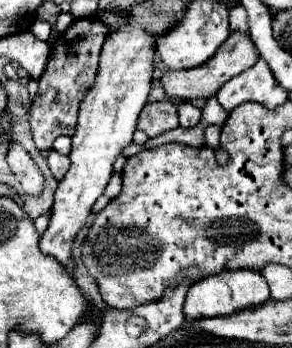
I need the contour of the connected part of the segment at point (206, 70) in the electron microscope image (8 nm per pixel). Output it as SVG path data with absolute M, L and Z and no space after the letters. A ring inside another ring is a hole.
M230 33L228 39L218 47L218 51L216 51L216 55L212 59L208 59L206 63L202 63L200 67L194 67L194 69L178 69L178 71L166 69L158 83L162 85L162 89L164 89L164 93L168 97L176 97L176 99L184 99L184 101L208 99L228 79L232 79L240 71L252 67L252 63L256 63L256 59L258 59L258 51L256 51L254 43L250 41L250 37L248 35L240 35L240 33Z

